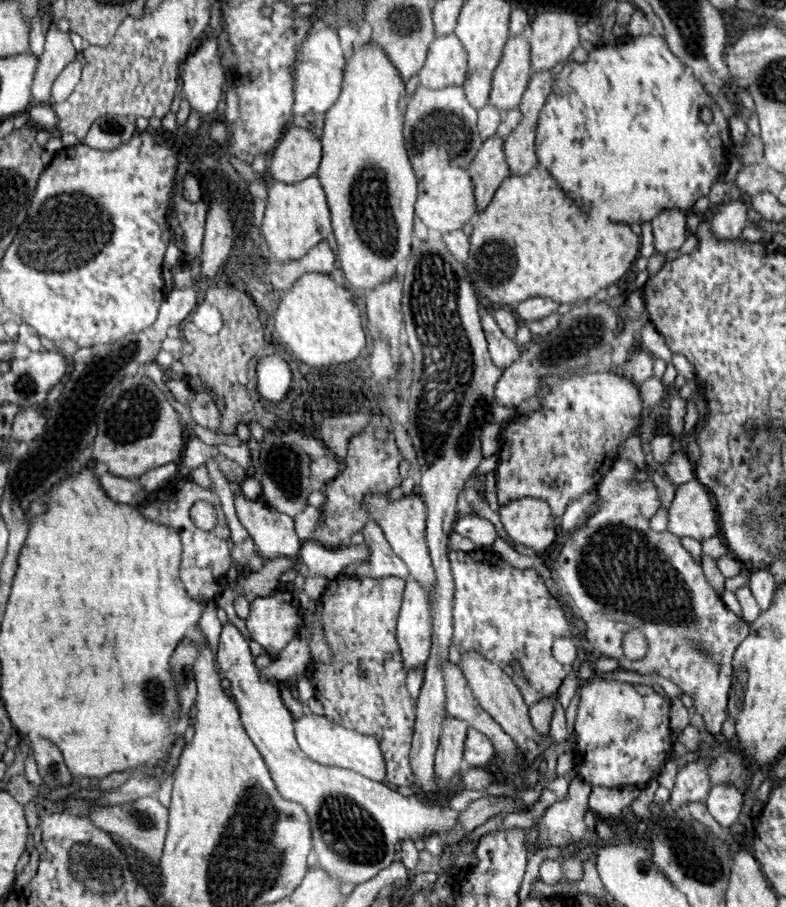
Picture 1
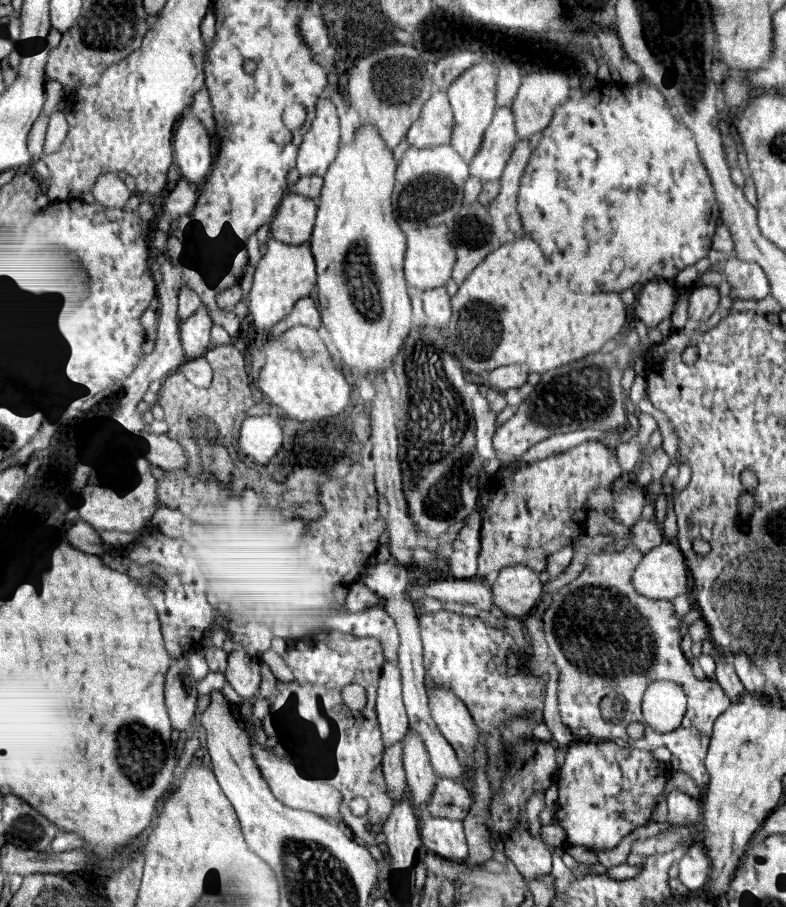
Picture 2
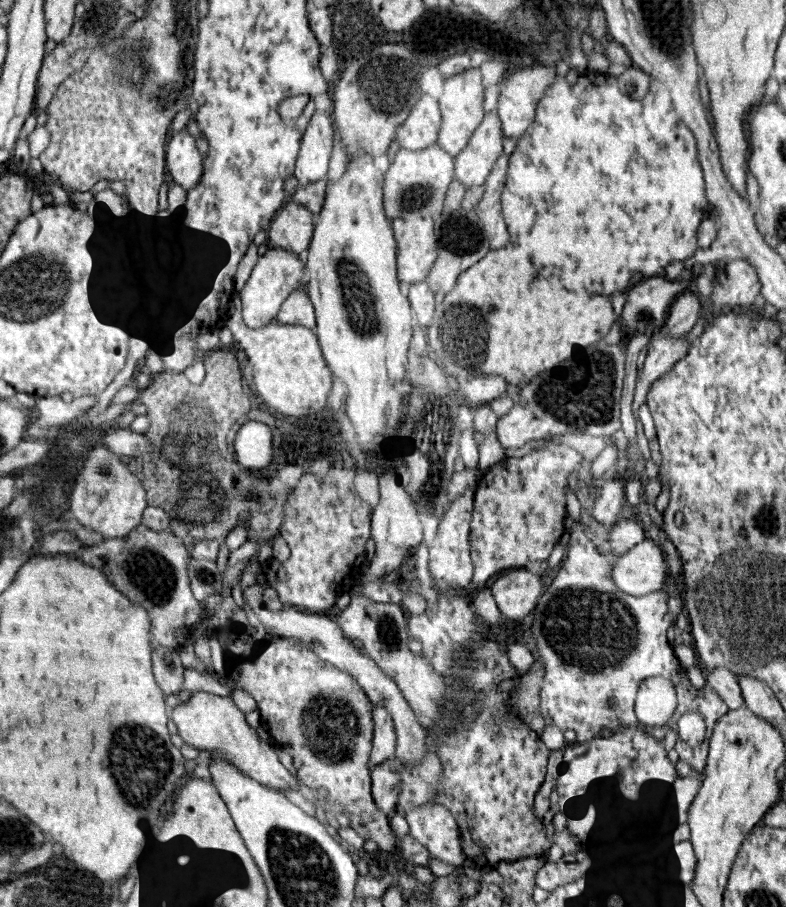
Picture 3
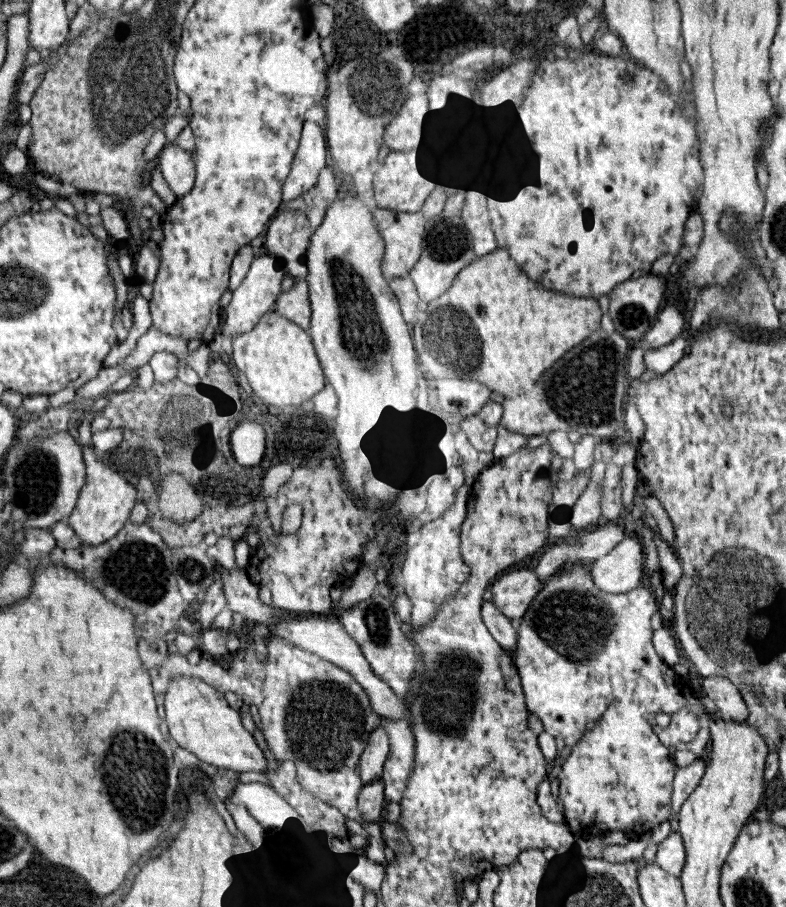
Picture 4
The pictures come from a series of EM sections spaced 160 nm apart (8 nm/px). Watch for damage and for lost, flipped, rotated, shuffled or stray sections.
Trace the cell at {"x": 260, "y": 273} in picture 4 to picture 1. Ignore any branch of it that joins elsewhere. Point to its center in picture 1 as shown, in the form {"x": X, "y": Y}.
{"x": 297, "y": 217}

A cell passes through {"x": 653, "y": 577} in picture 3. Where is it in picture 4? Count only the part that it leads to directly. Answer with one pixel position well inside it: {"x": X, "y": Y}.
{"x": 621, "y": 571}

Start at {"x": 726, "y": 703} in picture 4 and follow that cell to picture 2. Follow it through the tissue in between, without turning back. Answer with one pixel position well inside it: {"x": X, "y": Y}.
{"x": 725, "y": 675}

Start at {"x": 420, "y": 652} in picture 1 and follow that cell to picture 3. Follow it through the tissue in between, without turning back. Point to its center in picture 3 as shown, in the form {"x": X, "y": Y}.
{"x": 386, "y": 744}

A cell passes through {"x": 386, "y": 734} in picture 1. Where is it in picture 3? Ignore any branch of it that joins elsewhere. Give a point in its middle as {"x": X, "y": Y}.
{"x": 312, "y": 710}

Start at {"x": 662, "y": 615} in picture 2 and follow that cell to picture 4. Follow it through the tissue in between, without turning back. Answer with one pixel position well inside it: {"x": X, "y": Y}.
{"x": 576, "y": 646}

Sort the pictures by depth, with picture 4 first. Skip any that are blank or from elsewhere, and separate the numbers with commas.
4, 3, 2, 1

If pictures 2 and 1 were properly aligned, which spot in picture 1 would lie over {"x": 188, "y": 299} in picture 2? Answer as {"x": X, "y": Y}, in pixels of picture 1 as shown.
{"x": 192, "y": 244}

